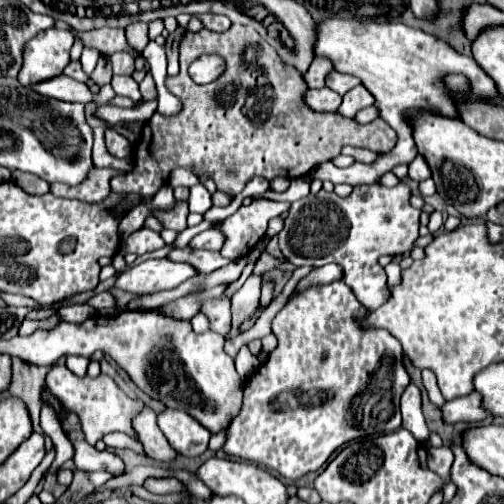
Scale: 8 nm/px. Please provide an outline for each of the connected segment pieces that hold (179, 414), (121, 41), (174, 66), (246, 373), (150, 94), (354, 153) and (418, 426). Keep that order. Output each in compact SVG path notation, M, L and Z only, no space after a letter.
M166 407L162 413L158 413L158 427L166 435L172 449L180 455L196 457L208 449L210 431L186 411Z
M102 27L102 29L94 29L94 31L84 31L78 33L80 39L84 41L86 47L96 47L100 53L104 55L112 55L116 51L128 51L134 57L138 57L138 53L134 53L124 37L124 29L112 29L112 27Z
M178 27L176 29L176 33L172 33L168 39L166 39L166 45L164 45L164 49L166 49L166 55L168 55L168 75L178 75L178 43L180 43L180 39L182 39L182 35L184 35L184 29L182 27Z
M242 345L236 355L236 371L242 379L250 379L258 367L258 359L250 353L248 345Z
M150 73L146 75L146 83L140 83L140 85L146 87L146 89L140 89L140 93L142 93L142 101L152 101L152 99L158 97L158 91L156 91L156 85L154 85L154 79L152 79Z
M344 147L342 153L354 157L354 161L362 161L362 163L374 163L376 157L378 157L376 153L368 151L368 149L356 149L356 147Z
M408 385L402 393L402 427L408 429L422 445L428 445L430 431L424 423L422 403L420 403L420 389L416 385Z

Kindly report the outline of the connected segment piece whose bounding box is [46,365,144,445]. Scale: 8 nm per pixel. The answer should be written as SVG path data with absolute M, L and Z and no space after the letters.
M54 365L48 375L46 375L46 387L64 403L66 409L78 413L82 421L82 431L86 435L86 441L94 445L100 441L106 433L112 431L122 431L128 433L130 437L136 439L134 429L132 429L132 415L144 407L140 399L130 399L116 383L112 377L100 373L98 377L76 377L72 371L68 371L66 365Z

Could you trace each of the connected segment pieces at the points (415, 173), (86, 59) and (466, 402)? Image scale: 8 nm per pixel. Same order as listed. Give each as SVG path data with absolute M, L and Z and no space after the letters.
M418 155L412 163L410 163L410 179L414 179L414 181L424 181L424 179L428 179L430 177L430 169L428 169L428 165L426 165L426 161L422 159L422 155Z
M85 48L83 49L80 62L82 65L83 71L91 76L94 71L97 61L99 59L100 53L94 48Z
M476 391L466 397L458 397L458 399L448 401L442 407L442 415L448 423L458 423L458 421L476 423L476 421L484 421L486 417L490 417L488 411L484 411L482 399L480 399L480 395L476 395Z

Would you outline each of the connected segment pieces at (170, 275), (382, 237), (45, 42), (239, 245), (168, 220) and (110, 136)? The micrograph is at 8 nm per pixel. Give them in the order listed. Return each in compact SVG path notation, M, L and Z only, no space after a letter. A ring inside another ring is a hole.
M148 259L122 271L116 279L116 287L130 293L158 293L174 289L186 279L198 275L188 263L174 263L170 259Z
M398 183L388 189L384 185L360 185L354 187L350 197L338 197L324 189L316 195L308 195L292 203L284 229L278 233L282 255L294 265L322 267L326 263L338 263L344 267L344 283L354 291L356 299L368 307L378 309L388 299L386 273L378 265L382 255L410 253L420 227L420 209L410 205L410 189L406 183Z
M48 29L38 33L26 47L24 51L24 65L20 69L18 81L24 87L36 85L42 79L54 79L56 75L64 73L64 67L70 63L70 49L74 45L74 35L70 31L62 31L62 29Z
M254 199L248 207L240 207L232 217L222 221L218 229L226 233L222 255L226 259L246 257L254 245L266 235L268 221L282 213L288 213L290 203L276 203L266 199Z
M178 201L176 207L172 211L160 211L156 213L156 217L164 223L166 229L176 229L176 231L184 231L187 228L187 216L189 214L188 203Z
M106 131L106 147L108 151L118 157L118 159L124 159L124 157L130 157L130 151L132 151L132 145L128 143L128 139L124 139L122 135L118 135L116 131Z

